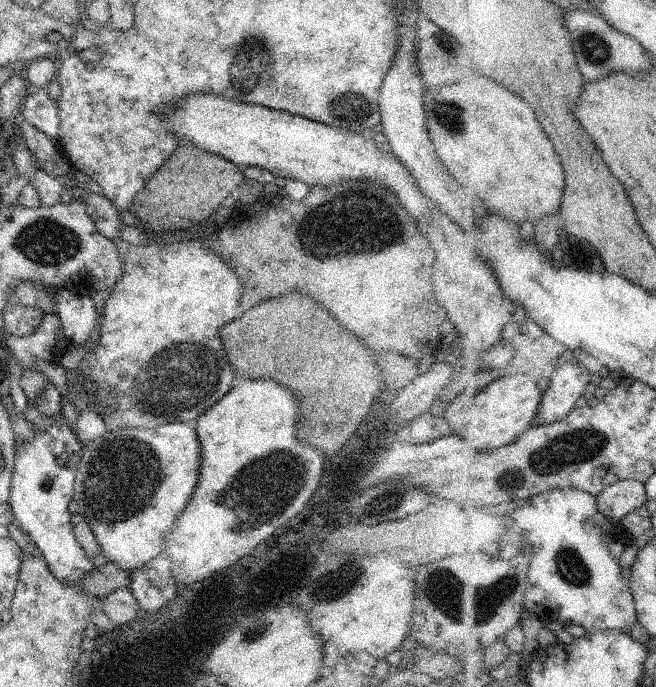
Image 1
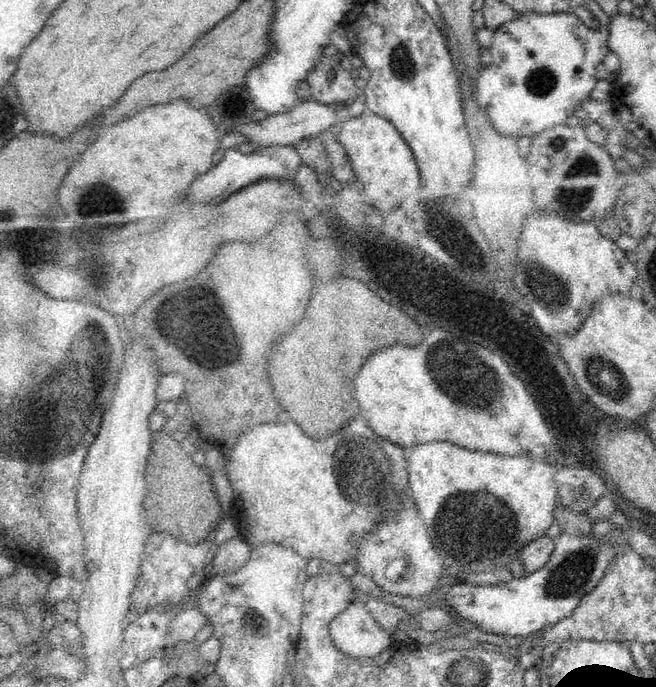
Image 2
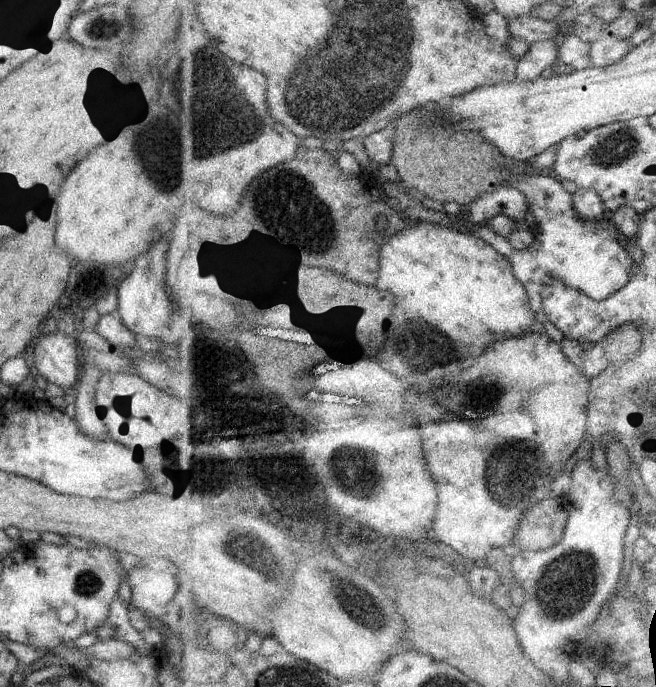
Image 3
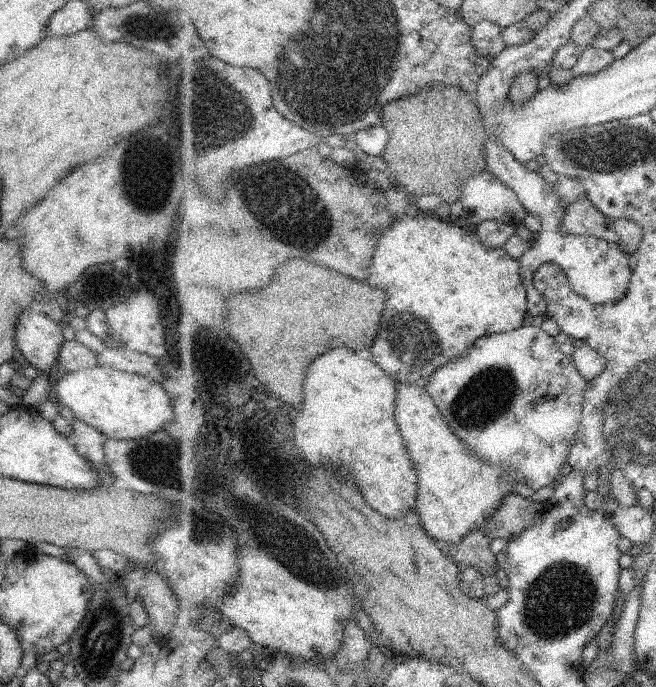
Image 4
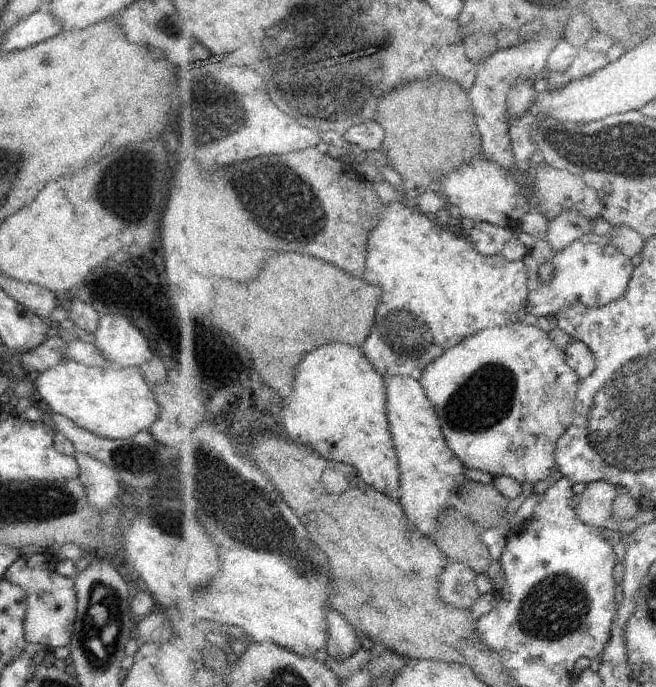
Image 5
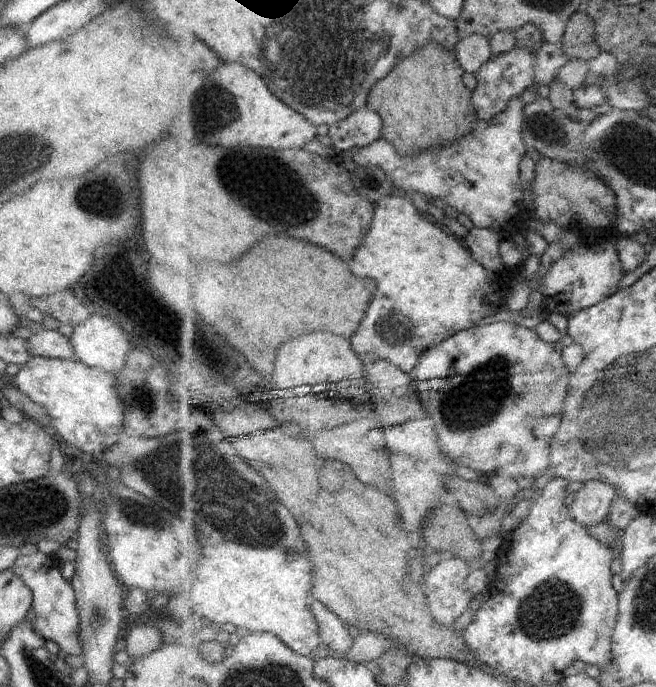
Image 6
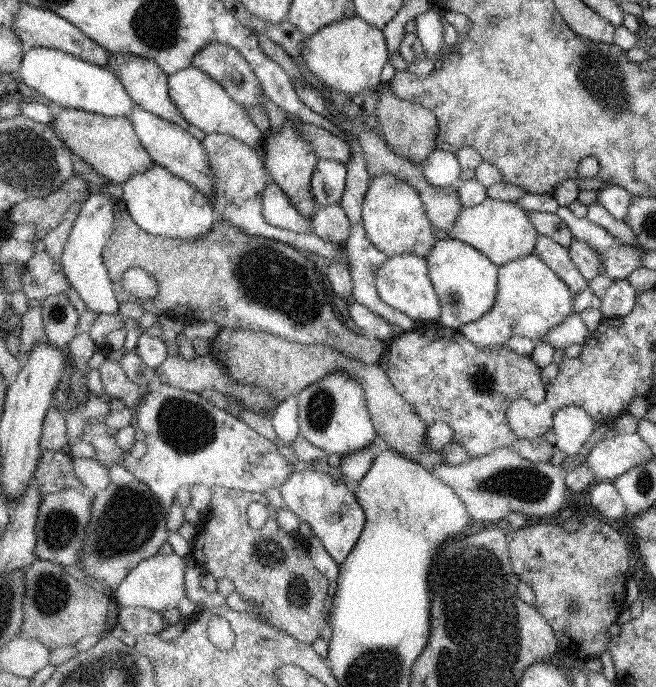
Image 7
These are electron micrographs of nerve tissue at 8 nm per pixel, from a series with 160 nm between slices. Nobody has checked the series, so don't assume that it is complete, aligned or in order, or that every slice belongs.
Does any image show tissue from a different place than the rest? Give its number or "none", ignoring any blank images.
7

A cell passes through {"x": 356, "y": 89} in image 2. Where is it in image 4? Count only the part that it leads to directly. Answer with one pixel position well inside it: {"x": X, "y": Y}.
{"x": 38, "y": 338}

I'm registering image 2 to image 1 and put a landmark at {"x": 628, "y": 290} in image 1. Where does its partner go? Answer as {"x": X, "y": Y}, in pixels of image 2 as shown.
{"x": 250, "y": 48}

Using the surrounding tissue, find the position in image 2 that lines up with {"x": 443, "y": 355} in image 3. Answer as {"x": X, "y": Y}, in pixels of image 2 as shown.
{"x": 348, "y": 457}

